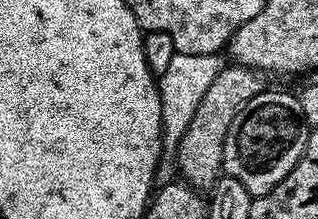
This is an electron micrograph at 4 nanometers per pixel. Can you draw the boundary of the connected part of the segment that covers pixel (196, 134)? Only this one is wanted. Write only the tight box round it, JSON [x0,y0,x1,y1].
[176,65,266,189]

